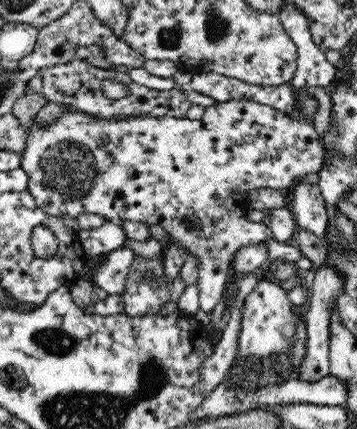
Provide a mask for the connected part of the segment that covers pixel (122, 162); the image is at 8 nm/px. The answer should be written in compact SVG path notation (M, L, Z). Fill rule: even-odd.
M309 97L308 101L304 104L304 111L308 117L305 121L292 121L287 118L287 115L281 111L270 107L269 105L262 105L257 101L252 101L251 98L235 98L229 101L215 102L206 108L205 113L201 119L188 119L188 118L136 118L129 120L111 120L102 121L97 118L85 116L85 114L67 114L61 116L54 124L51 124L46 130L41 130L37 127L32 129L27 141L27 149L20 158L21 167L23 171L27 172L29 176L29 187L27 190L35 196L35 202L39 208L43 209L46 214L50 216L63 216L77 217L80 213L89 212L94 214L103 214L108 221L120 221L121 219L134 219L149 225L150 223L160 223L169 233L170 241L179 242L183 244L189 254L195 254L201 258L201 265L199 265L199 279L197 284L201 288L199 293L200 309L205 311L209 316L219 301L223 299L223 293L226 289L226 277L228 276L228 265L231 257L235 251L239 251L242 247L247 245L257 245L260 241L272 239L272 231L269 226L263 223L253 223L246 218L247 193L255 189L273 188L283 189L289 187L293 181L301 179L306 173L317 172L322 166L324 160L324 149L322 140L319 133L314 128L313 120L316 118L317 113L317 100L314 97Z

